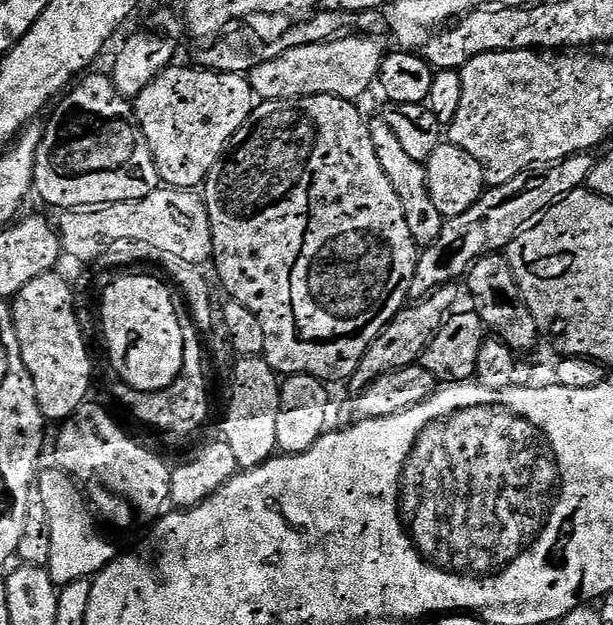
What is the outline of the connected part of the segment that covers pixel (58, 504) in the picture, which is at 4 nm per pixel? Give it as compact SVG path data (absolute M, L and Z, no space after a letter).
M50 466L44 472L37 477L36 485L50 523L51 558L48 571L52 582L65 586L77 580L90 580L116 559L114 544L108 537L102 536L101 530L94 525L95 513L74 479L56 466Z

